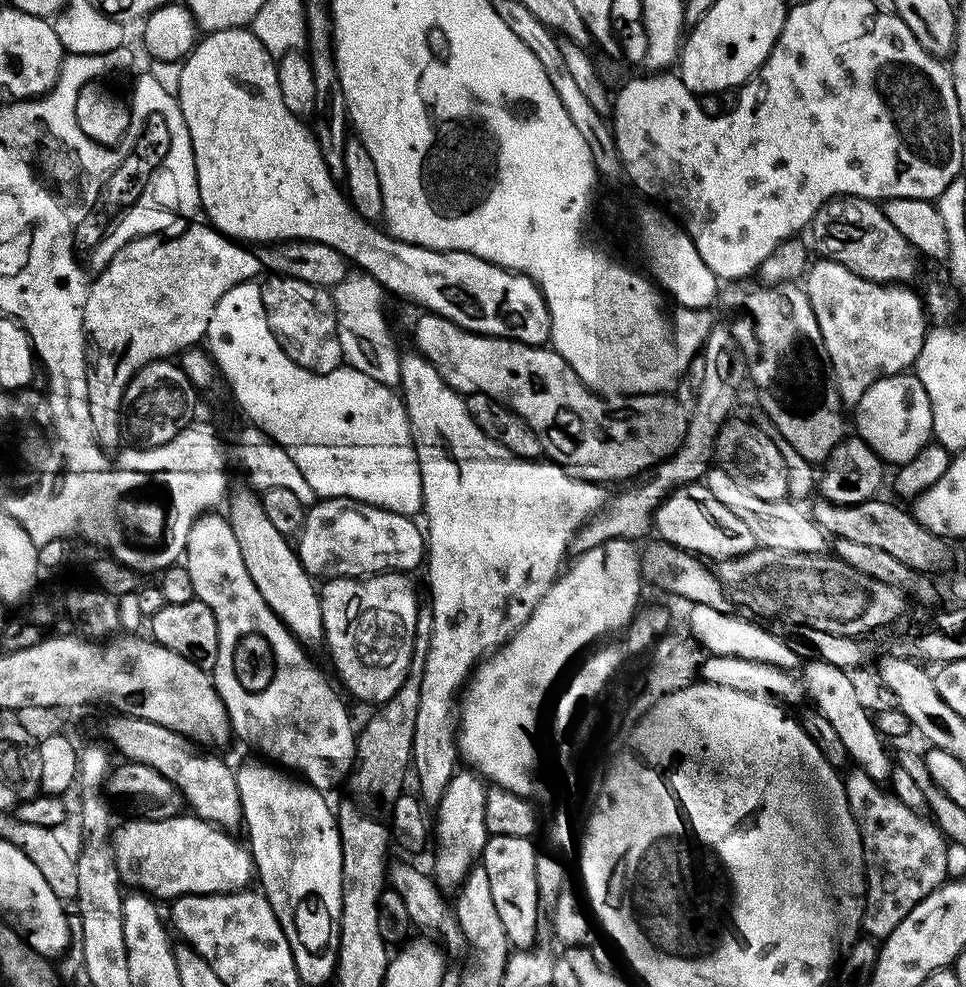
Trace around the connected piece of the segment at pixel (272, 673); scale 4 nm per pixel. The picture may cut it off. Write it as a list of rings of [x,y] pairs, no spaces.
[[[216,514],[198,516],[187,525],[182,540],[182,563],[190,574],[195,599],[206,602],[216,619],[218,646],[211,665],[212,672],[210,668],[210,679],[228,711],[231,731],[235,735],[237,732],[258,751],[265,752],[269,761],[279,762],[285,769],[293,768],[294,771],[301,772],[304,775],[301,777],[313,788],[328,790],[331,784],[338,783],[340,779],[341,783],[354,767],[357,733],[354,728],[352,732],[352,720],[348,717],[343,702],[336,697],[335,690],[308,661],[309,653],[266,606],[262,594],[258,594],[246,570],[246,562],[242,558],[238,538],[234,538],[232,525],[223,515],[212,515]]]

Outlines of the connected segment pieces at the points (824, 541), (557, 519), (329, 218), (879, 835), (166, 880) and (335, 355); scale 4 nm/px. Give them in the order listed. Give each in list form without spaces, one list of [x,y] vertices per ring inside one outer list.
[[[719,466],[709,467],[706,473],[706,483],[710,494],[714,494],[714,498],[718,498],[722,506],[727,506],[733,514],[742,518],[742,522],[746,522],[753,541],[759,547],[782,550],[790,554],[818,554],[829,551],[829,537],[803,503],[791,498],[786,500],[758,498],[758,494],[750,494],[750,490],[742,486],[742,482],[738,482]]]
[[[419,351],[404,352],[400,358],[400,383],[399,391],[402,393],[404,409],[408,412],[408,425],[412,431],[412,441],[416,447],[418,466],[422,474],[422,505],[423,515],[428,515],[428,528],[426,526],[426,567],[428,566],[428,584],[432,587],[432,637],[428,640],[428,653],[424,656],[424,673],[420,676],[420,701],[414,704],[416,709],[416,725],[412,735],[411,767],[416,768],[416,780],[420,783],[418,796],[425,805],[435,806],[439,804],[446,786],[450,782],[453,772],[458,768],[458,752],[454,747],[454,728],[448,721],[448,715],[452,712],[452,699],[457,699],[462,685],[473,671],[477,662],[496,651],[501,644],[513,636],[524,623],[528,621],[530,614],[536,609],[536,604],[544,597],[546,590],[556,580],[565,563],[564,555],[569,555],[572,540],[576,532],[586,521],[606,503],[604,496],[605,485],[591,480],[581,480],[579,476],[573,476],[567,468],[558,464],[545,462],[543,459],[525,458],[515,456],[506,446],[502,446],[494,438],[490,438],[474,422],[474,418],[468,409],[467,399],[456,389],[451,388],[438,374],[438,370]]]
[[[247,27],[222,28],[197,39],[192,51],[184,57],[179,68],[180,94],[178,93],[178,101],[190,134],[190,142],[193,143],[194,170],[197,174],[200,208],[202,212],[208,215],[205,216],[207,223],[218,229],[229,240],[247,242],[249,245],[268,244],[267,246],[285,240],[322,242],[326,246],[334,246],[334,250],[341,252],[345,260],[354,262],[354,264],[356,260],[355,267],[373,276],[389,293],[392,291],[394,295],[401,296],[404,300],[417,300],[424,307],[424,310],[437,316],[444,316],[447,320],[452,320],[459,325],[460,328],[466,328],[470,332],[478,332],[481,336],[503,336],[509,340],[518,340],[523,344],[544,346],[549,343],[552,334],[552,315],[548,312],[548,304],[544,301],[543,293],[540,292],[540,285],[534,283],[530,277],[524,276],[521,272],[513,272],[511,268],[503,268],[502,265],[495,264],[493,260],[483,260],[475,252],[439,252],[433,248],[423,248],[405,240],[398,240],[385,231],[383,227],[377,226],[373,221],[364,220],[356,213],[352,203],[348,201],[347,195],[342,191],[337,177],[330,174],[311,127],[301,117],[295,116],[290,110],[290,106],[286,106],[286,101],[282,98],[282,90],[278,87],[276,60],[266,50],[266,46],[262,46],[262,42],[258,42],[256,35]]]
[[[853,770],[843,781],[864,844],[866,891],[862,928],[869,937],[883,938],[892,933],[914,905],[949,879],[949,841],[927,815],[902,802],[895,791],[872,780],[870,774]]]
[[[177,814],[164,820],[137,819],[136,823],[136,880],[145,893],[153,897],[206,896],[235,892],[249,887],[248,879],[253,879],[254,865],[249,849],[243,843],[236,844],[235,835],[229,834],[218,824],[201,820],[195,814]]]
[[[272,274],[268,281],[260,284],[260,293],[266,322],[270,322],[274,338],[278,338],[282,350],[286,350],[295,364],[311,372],[329,372],[345,363],[342,342],[338,338],[336,304],[329,289],[287,274]]]

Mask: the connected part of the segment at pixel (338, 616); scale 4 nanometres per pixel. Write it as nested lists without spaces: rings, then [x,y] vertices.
[[[381,572],[375,576],[361,576],[359,578],[354,576],[337,576],[329,579],[328,584],[319,589],[320,593],[320,610],[322,614],[322,626],[324,627],[324,644],[328,652],[332,655],[332,664],[336,667],[336,672],[340,675],[340,680],[357,696],[360,700],[380,700],[376,702],[388,702],[392,695],[400,688],[400,683],[404,680],[404,672],[407,670],[410,664],[410,656],[412,654],[413,638],[410,636],[404,636],[404,611],[407,612],[406,618],[412,622],[416,618],[414,612],[416,608],[416,596],[414,590],[407,579],[409,578],[405,573],[398,572]]]

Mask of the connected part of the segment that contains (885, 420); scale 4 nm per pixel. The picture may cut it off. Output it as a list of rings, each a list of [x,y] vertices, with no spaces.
[[[914,374],[883,376],[866,390],[854,412],[859,439],[865,440],[889,465],[905,464],[933,439],[930,398]]]

